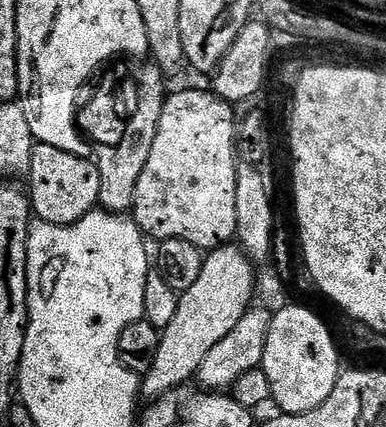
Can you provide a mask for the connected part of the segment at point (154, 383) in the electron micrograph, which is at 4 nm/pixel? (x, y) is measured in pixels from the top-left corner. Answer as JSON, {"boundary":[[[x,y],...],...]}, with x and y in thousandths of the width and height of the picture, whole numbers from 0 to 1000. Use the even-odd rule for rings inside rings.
{"boundary":[[[622,576],[554,578],[528,600],[528,609],[516,658],[505,658],[495,677],[466,684],[464,724],[453,724],[453,745],[443,761],[417,775],[412,827],[402,827],[402,855],[391,855],[391,864],[365,888],[365,925],[391,934],[386,939],[407,939],[461,906],[482,904],[508,881],[526,845],[536,845],[536,827],[547,827],[547,817],[557,817],[557,808],[567,808],[567,799],[578,799],[578,789],[588,789],[588,780],[598,780],[598,770],[619,761],[619,752],[648,728],[658,707],[661,618]]]}

